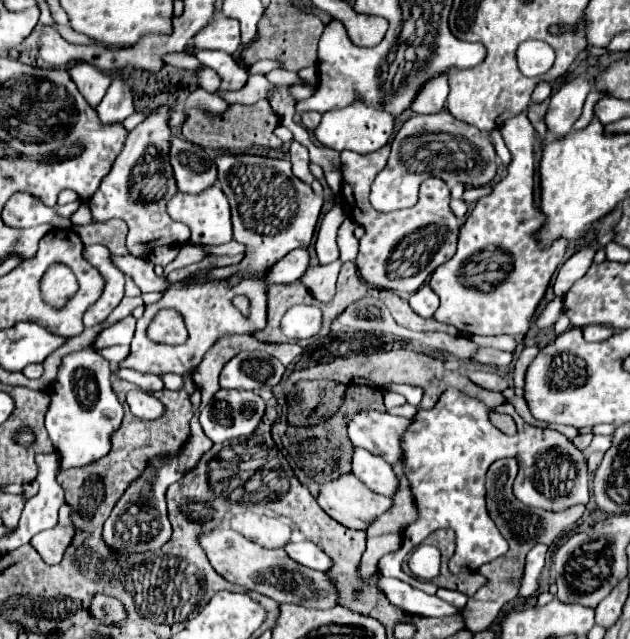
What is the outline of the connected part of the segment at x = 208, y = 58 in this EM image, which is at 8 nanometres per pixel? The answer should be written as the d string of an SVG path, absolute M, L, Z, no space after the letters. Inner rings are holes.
M200 50L196 52L196 58L212 68L218 76L220 76L220 92L234 92L240 90L242 86L246 86L250 72L248 66L238 62L234 56L226 54L226 52L216 52L216 50Z

